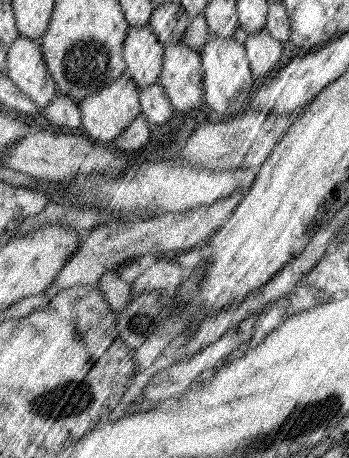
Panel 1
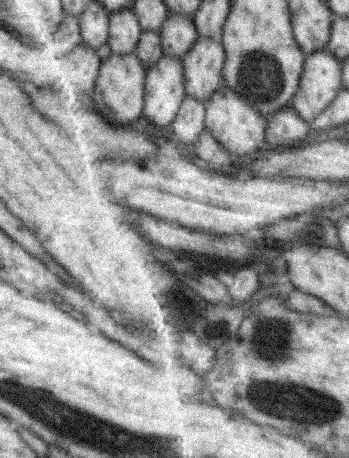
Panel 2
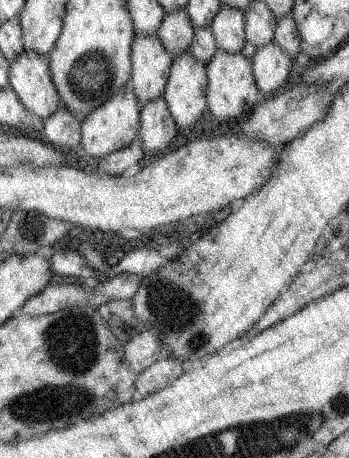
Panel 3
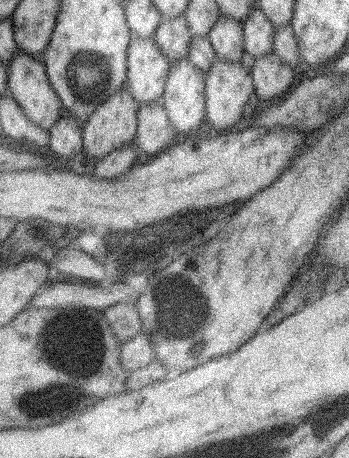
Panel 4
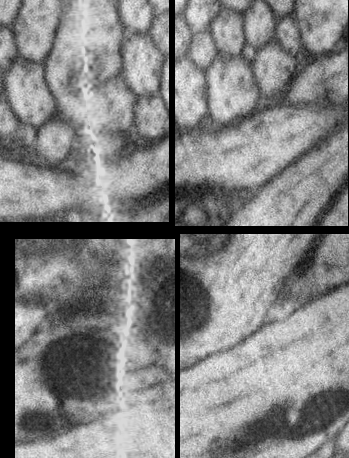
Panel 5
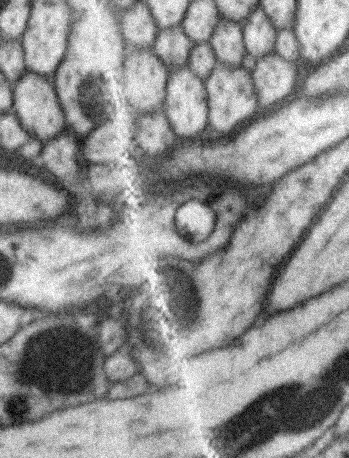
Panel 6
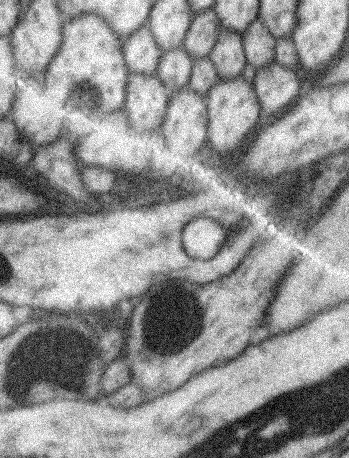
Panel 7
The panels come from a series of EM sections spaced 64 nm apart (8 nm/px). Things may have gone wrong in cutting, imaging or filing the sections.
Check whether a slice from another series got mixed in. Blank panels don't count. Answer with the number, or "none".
none

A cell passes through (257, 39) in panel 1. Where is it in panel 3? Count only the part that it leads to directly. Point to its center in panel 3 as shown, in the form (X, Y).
(270, 65)

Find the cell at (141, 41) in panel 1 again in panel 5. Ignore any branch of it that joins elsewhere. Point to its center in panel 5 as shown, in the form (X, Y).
(141, 64)

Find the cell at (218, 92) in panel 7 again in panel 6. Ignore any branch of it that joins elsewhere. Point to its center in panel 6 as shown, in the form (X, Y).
(230, 94)

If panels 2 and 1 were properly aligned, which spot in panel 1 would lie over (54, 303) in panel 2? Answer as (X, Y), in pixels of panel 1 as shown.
(296, 308)

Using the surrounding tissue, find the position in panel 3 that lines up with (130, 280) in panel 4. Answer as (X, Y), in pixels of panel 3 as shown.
(121, 276)

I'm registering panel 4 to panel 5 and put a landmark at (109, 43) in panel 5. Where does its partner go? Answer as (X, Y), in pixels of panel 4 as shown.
(116, 56)

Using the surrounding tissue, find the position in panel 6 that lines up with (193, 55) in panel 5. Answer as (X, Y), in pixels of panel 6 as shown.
(192, 58)

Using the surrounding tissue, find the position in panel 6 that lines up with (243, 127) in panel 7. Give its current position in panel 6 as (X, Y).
(241, 120)

